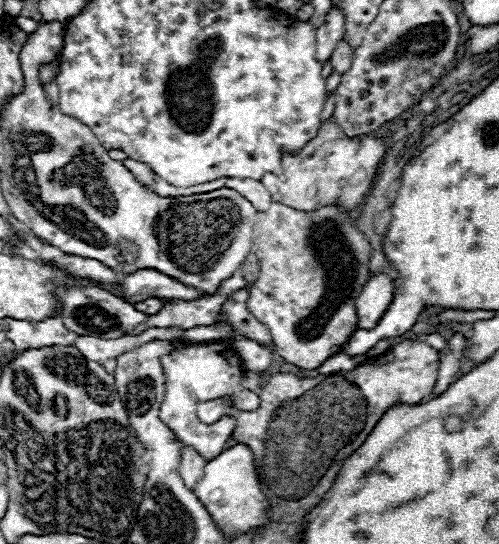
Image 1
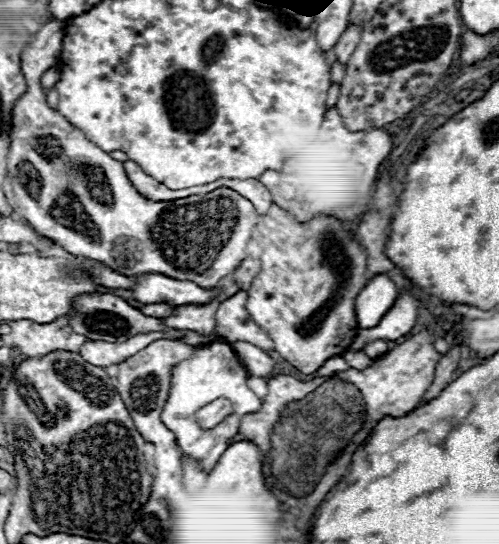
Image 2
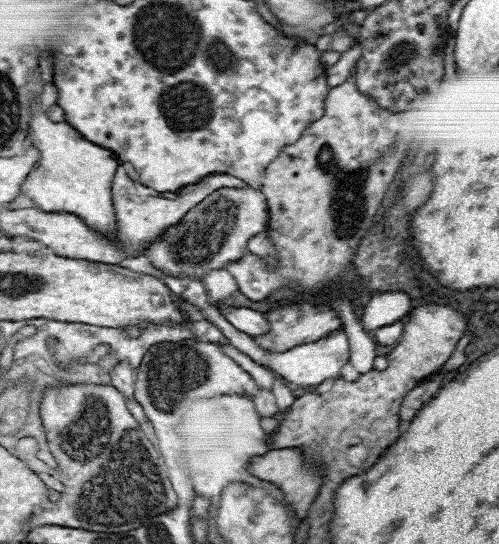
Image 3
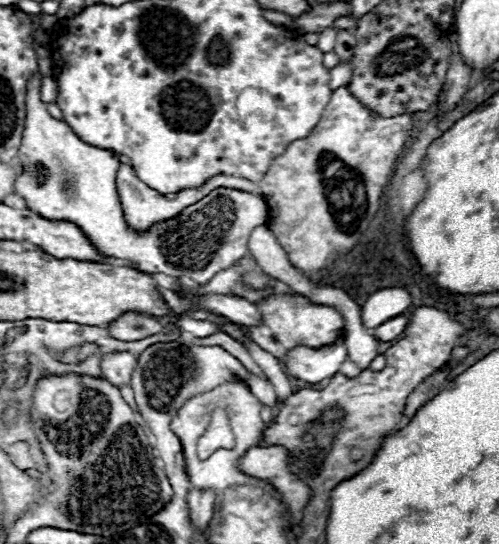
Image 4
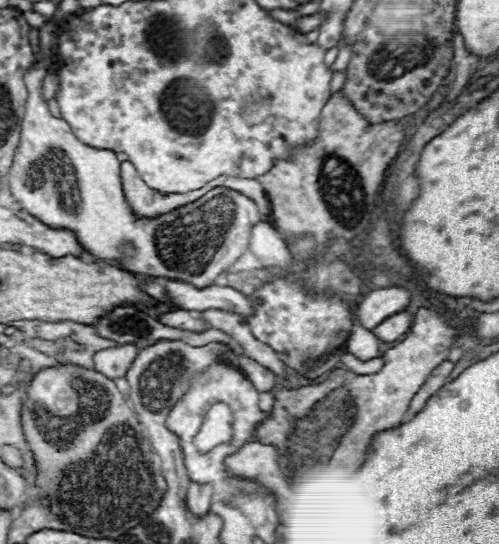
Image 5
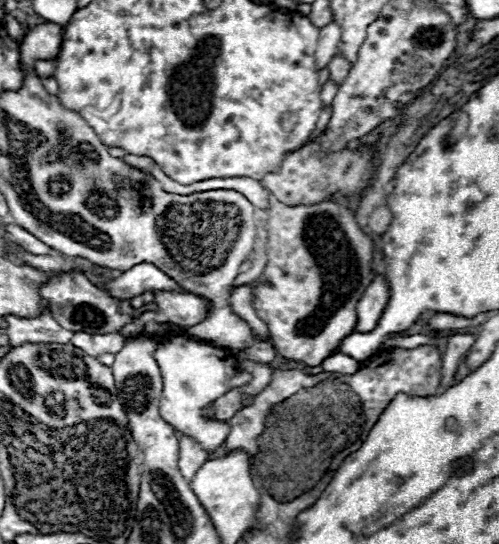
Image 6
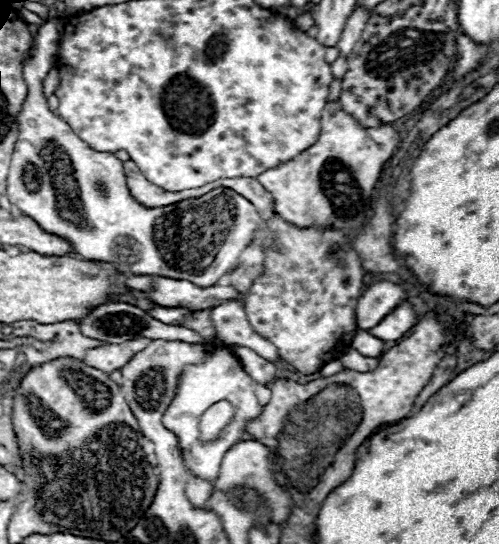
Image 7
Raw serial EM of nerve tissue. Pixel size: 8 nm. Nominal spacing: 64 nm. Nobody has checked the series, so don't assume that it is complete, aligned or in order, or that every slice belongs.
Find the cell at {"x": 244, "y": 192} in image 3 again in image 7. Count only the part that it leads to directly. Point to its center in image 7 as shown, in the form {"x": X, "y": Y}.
{"x": 80, "y": 194}

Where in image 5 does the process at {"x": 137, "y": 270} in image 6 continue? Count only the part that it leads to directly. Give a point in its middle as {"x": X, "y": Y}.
{"x": 184, "y": 296}

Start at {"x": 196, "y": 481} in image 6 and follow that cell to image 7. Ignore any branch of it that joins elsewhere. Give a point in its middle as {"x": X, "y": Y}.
{"x": 246, "y": 465}

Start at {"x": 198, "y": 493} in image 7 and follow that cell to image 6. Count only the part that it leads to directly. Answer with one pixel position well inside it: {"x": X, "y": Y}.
{"x": 192, "y": 457}

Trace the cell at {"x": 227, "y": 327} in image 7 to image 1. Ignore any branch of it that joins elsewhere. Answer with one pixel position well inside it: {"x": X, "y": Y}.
{"x": 235, "y": 311}

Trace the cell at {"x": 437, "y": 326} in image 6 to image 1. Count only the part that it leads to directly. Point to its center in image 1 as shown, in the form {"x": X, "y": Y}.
{"x": 450, "y": 315}

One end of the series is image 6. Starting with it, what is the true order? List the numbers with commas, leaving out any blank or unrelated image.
6, 1, 2, 7, 5, 4, 3

